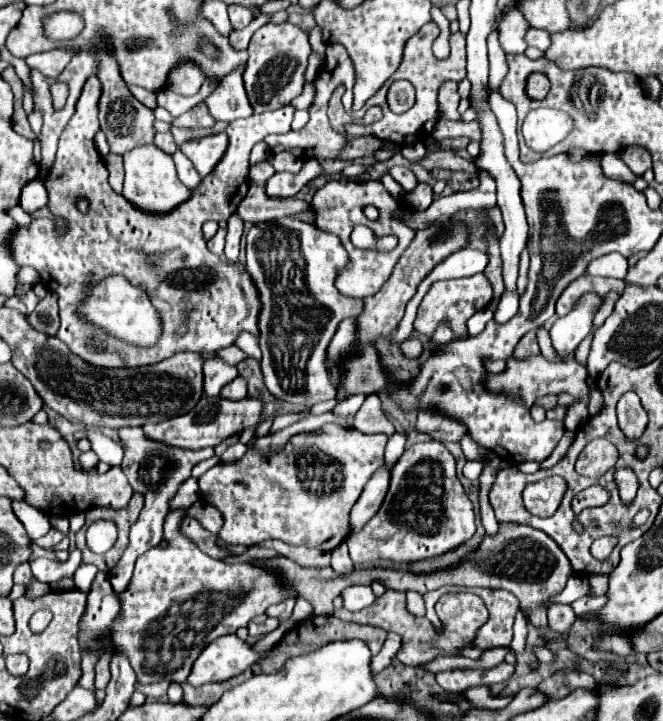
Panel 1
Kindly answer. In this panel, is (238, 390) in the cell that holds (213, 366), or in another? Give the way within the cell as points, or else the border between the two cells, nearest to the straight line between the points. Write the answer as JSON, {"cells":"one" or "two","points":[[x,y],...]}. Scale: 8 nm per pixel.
{"cells":"two","points":[[220,394],[221,390],[228,383],[230,383],[230,381],[234,381],[234,379],[236,379],[236,377],[239,376]]}

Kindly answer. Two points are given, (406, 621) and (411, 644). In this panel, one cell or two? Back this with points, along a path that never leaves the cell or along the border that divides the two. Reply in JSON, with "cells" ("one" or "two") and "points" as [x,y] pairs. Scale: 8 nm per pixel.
{"cells":"one","points":[[415,633]]}

